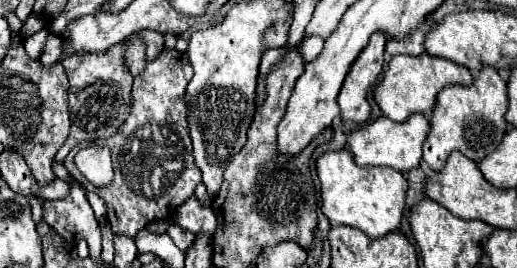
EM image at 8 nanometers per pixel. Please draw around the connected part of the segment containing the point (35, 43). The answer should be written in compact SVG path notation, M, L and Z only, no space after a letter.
M44 28L44 30L36 32L34 36L28 36L28 38L26 38L24 48L26 48L26 52L28 52L30 58L36 58L36 60L40 58L40 54L42 54L42 50L44 50L44 44L46 44L48 36L50 36L50 32L46 32L46 28Z

